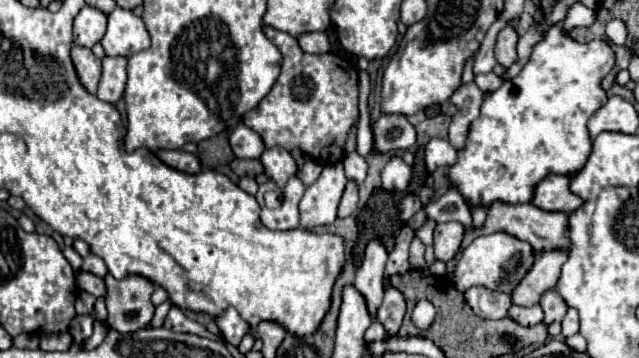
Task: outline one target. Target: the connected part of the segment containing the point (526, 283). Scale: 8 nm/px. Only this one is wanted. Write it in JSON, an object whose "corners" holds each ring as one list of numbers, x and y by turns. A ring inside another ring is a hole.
{"corners":[[553,250,551,254,541,252,539,256,535,256,531,270,511,292,513,304,535,306,539,302,539,294,543,290,553,288,555,282,559,280,561,266,565,264,565,260,567,260,567,254,563,254,563,250]]}

